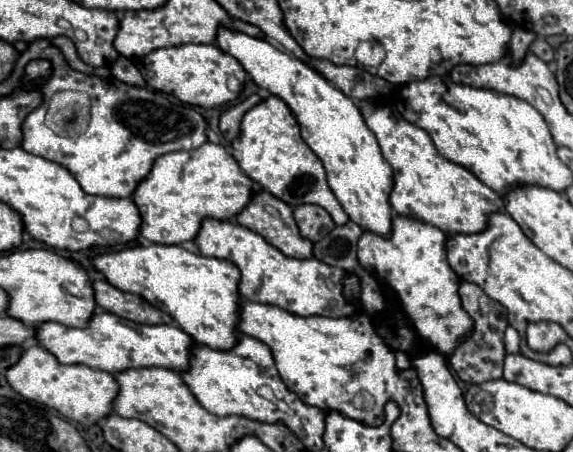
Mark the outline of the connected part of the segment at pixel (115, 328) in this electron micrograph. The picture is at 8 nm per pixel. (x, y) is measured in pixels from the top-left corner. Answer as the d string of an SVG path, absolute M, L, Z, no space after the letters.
M101 310L91 316L85 328L69 328L57 322L43 322L35 328L35 340L61 364L85 364L109 374L145 366L185 370L189 364L189 348L193 344L193 338L177 326L135 324L131 320L121 320L119 316Z

